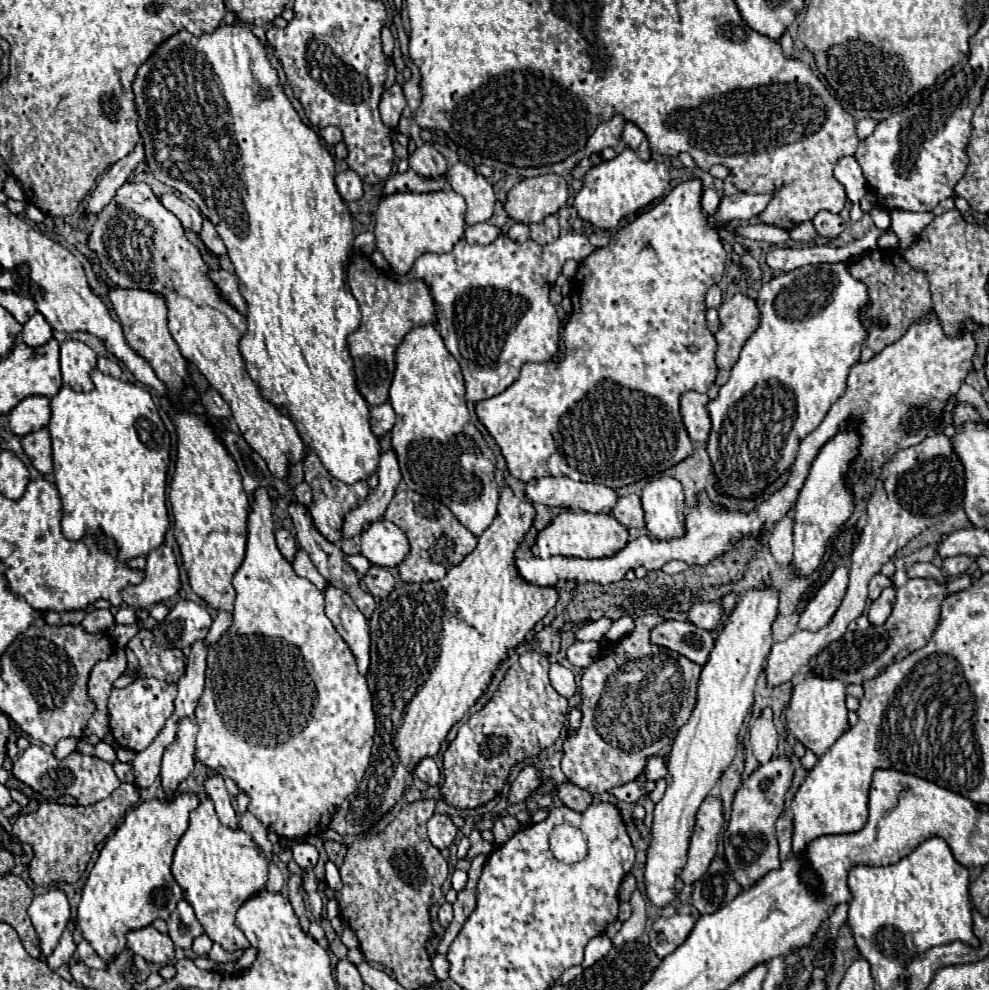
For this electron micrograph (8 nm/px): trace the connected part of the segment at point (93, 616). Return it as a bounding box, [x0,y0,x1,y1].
[82,609,114,633]

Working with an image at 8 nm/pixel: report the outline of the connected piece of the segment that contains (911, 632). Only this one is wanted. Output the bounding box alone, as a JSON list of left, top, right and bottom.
[810,579,946,685]

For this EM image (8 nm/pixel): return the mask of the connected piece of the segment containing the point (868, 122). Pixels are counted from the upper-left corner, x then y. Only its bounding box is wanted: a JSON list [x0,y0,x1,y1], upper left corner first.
[856,117,876,139]

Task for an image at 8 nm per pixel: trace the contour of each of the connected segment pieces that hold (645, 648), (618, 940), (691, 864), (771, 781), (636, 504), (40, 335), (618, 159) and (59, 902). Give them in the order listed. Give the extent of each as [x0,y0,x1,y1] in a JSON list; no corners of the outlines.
[[562,615,702,795],[612,889,646,947],[680,797,724,885],[724,755,794,889],[612,495,644,529],[22,313,52,347],[574,149,670,229],[28,887,70,957]]

